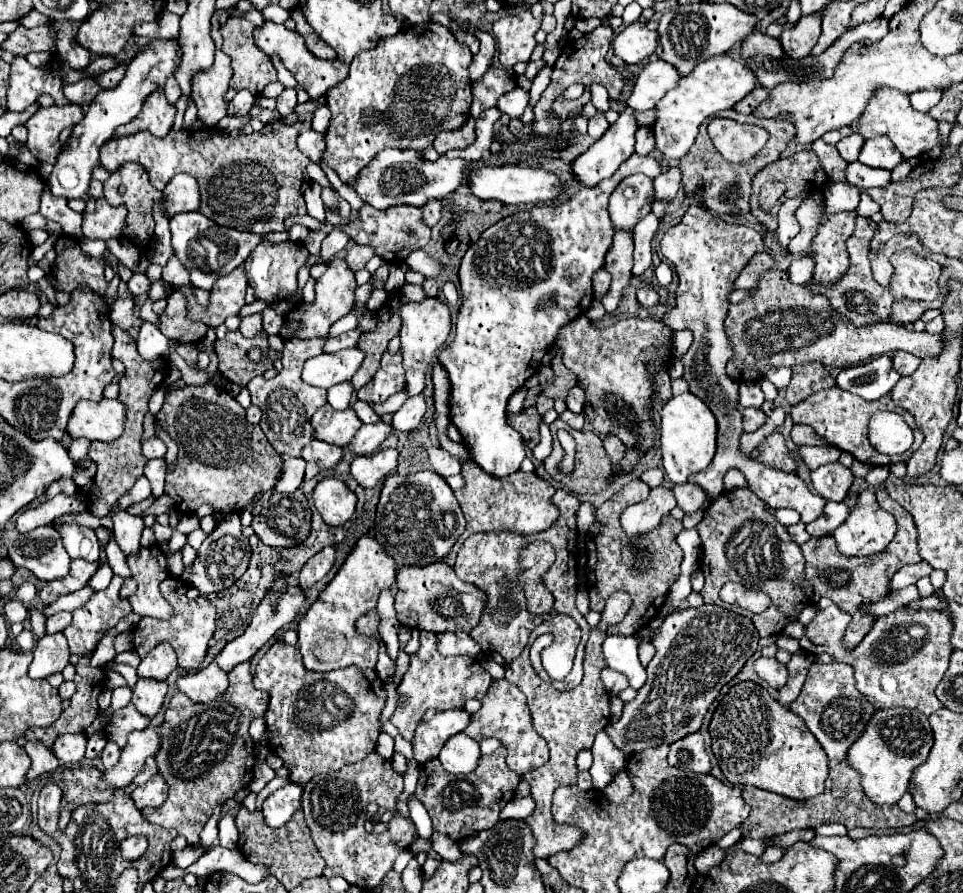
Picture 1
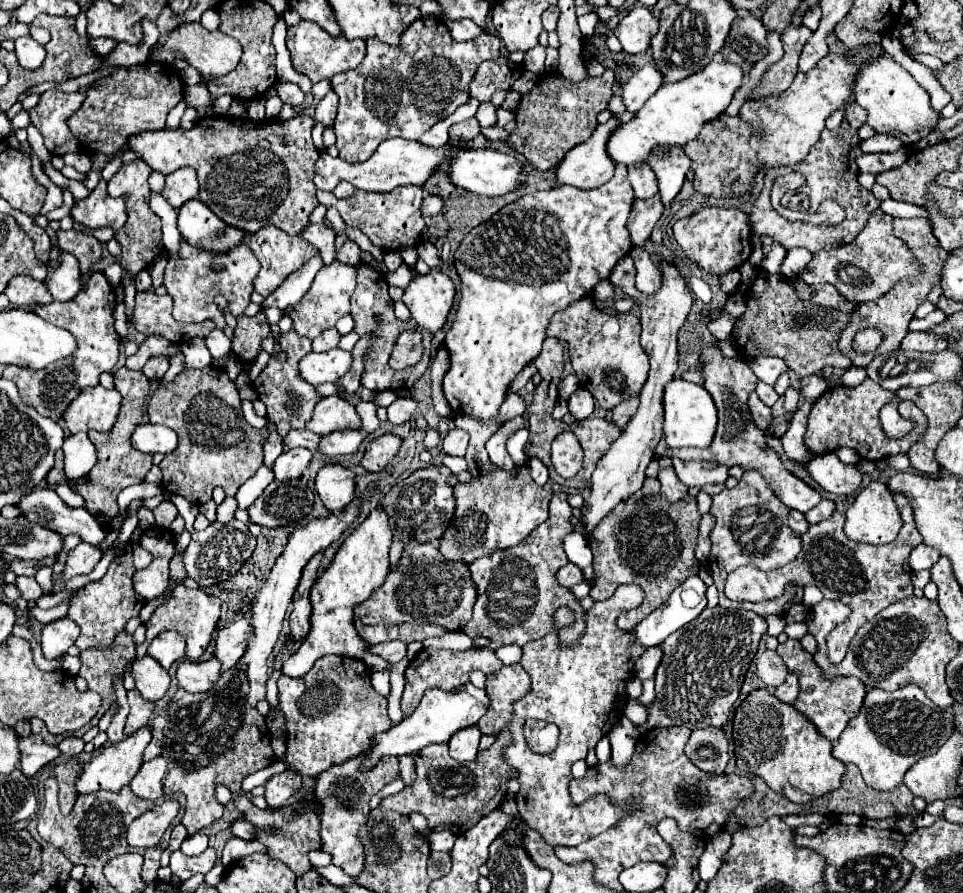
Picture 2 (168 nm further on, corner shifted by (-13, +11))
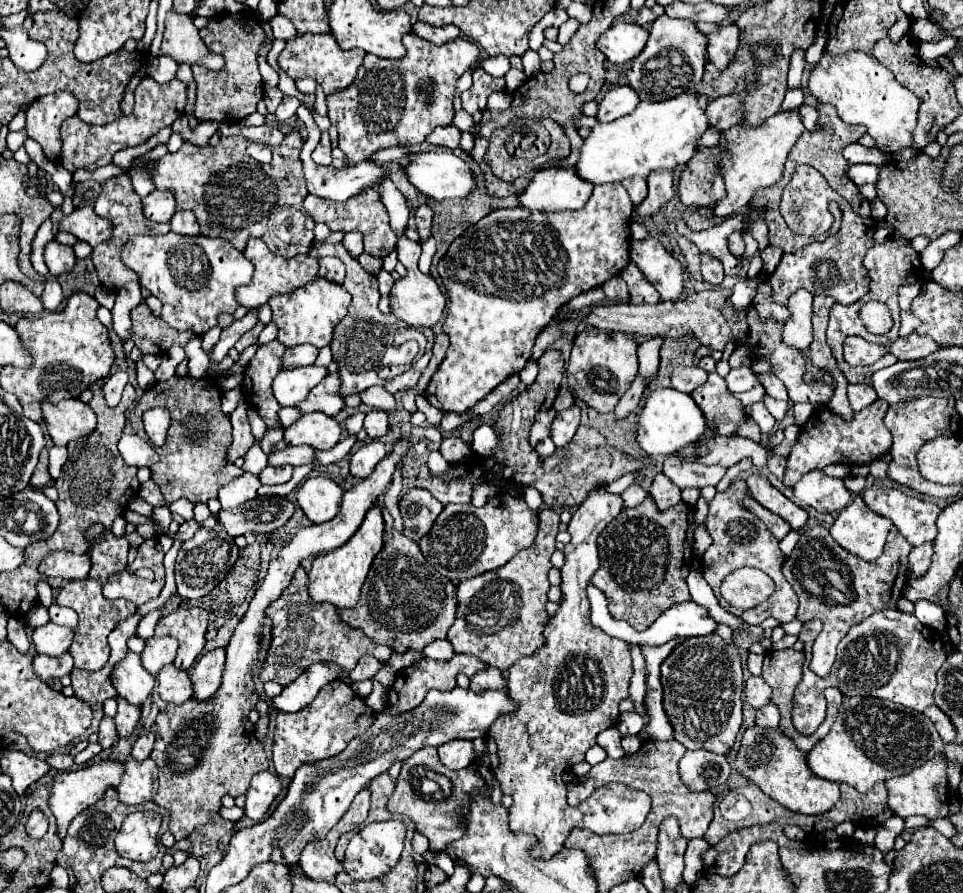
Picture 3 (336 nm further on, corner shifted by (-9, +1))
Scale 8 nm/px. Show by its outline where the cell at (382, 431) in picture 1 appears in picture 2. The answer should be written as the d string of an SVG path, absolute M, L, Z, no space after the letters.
M354 429L354 431L336 431L326 437L322 437L322 453L330 457L346 455L346 453L356 453L360 443L368 437L366 431Z

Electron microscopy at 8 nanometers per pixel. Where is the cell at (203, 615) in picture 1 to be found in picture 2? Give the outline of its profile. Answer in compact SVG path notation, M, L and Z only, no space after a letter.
M178 585L174 589L174 597L170 603L156 607L156 611L152 613L150 621L148 621L148 629L146 629L146 639L148 643L152 643L152 639L162 633L162 631L178 631L180 635L184 635L186 639L186 655L190 661L198 661L204 651L208 649L210 641L212 641L212 633L216 631L216 625L220 621L220 605L222 601L214 595L206 595L202 589L188 589L186 585Z

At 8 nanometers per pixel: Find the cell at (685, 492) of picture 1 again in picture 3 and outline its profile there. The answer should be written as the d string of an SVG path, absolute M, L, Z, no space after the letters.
M666 457L662 463L662 473L680 489L696 487L702 489L706 485L718 485L720 479L726 475L726 469L720 465L702 465L690 463L680 457Z

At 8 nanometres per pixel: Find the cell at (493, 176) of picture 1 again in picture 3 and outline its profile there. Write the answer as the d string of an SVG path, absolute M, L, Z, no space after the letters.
M442 149L442 151L418 151L414 155L414 159L410 159L404 167L402 167L406 179L426 197L442 201L442 199L458 199L458 197L466 197L468 193L474 191L474 177L470 167L456 157L450 149Z

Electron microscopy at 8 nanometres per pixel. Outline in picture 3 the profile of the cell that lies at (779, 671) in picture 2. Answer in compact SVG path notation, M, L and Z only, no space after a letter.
M750 677L744 683L744 701L752 709L760 709L770 703L770 687L766 687L766 681L762 677Z

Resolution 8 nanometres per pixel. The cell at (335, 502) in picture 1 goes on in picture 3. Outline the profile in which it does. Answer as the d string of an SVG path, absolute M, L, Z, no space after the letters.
M310 477L296 493L296 503L312 523L326 523L334 519L340 507L340 499L342 489L328 477Z

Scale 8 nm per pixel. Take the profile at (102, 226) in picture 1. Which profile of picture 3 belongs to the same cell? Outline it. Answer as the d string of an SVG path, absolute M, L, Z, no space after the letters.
M82 205L70 215L64 215L58 229L72 233L78 241L86 241L90 247L104 243L112 235L112 223L96 215L90 205Z

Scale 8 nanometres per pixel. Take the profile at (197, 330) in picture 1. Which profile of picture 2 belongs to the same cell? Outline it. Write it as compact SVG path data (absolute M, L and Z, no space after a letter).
M152 289L140 291L136 293L132 325L144 335L162 333L162 337L170 337L170 341L178 343L184 343L194 337L206 337L216 327L214 321L178 323L172 317L172 309L174 309L174 299L170 295L158 297Z

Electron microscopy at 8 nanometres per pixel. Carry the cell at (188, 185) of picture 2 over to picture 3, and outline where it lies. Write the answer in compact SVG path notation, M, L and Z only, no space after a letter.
M152 191L146 199L142 199L142 211L150 221L166 223L176 211L174 195L170 195L170 191Z

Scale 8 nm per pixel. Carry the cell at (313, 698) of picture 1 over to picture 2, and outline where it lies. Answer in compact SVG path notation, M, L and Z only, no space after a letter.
M326 655L314 663L314 667L304 677L282 677L278 681L280 689L280 709L286 719L286 757L284 761L288 767L304 777L316 777L318 773L326 771L334 763L346 761L350 757L362 755L374 741L376 735L388 731L392 727L388 719L388 701L378 695L370 683L372 671L366 667L364 661Z

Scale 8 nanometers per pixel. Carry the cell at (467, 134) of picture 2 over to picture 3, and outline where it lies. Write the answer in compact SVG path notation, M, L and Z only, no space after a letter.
M446 125L446 127L436 127L426 141L430 145L438 145L438 147L446 147L446 149L456 149L458 147L458 139L460 139L460 131L454 125Z

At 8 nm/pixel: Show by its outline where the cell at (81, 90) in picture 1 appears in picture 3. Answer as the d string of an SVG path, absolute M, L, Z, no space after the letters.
M144 77L134 93L136 93L136 105L134 105L132 115L120 117L110 125L88 125L88 123L82 123L76 115L68 117L62 123L62 129L60 129L60 133L62 133L60 163L66 171L70 171L70 173L74 173L76 169L94 171L102 165L108 165L108 163L112 163L112 157L116 151L148 141L154 133L158 133L162 127L170 127L182 115L182 111L178 111L176 105L172 103L174 95L170 93L168 83L160 85L154 79Z

